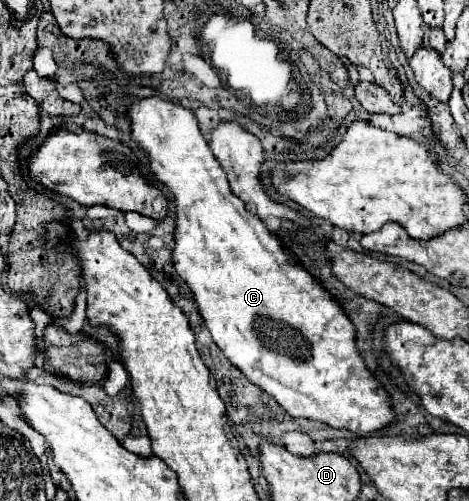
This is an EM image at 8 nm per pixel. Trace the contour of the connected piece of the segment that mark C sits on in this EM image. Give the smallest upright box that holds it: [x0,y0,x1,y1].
[124,95,396,437]

